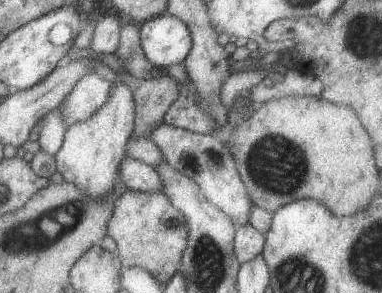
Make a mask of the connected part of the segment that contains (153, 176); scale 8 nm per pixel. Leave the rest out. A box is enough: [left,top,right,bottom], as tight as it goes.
[121,155,165,192]

